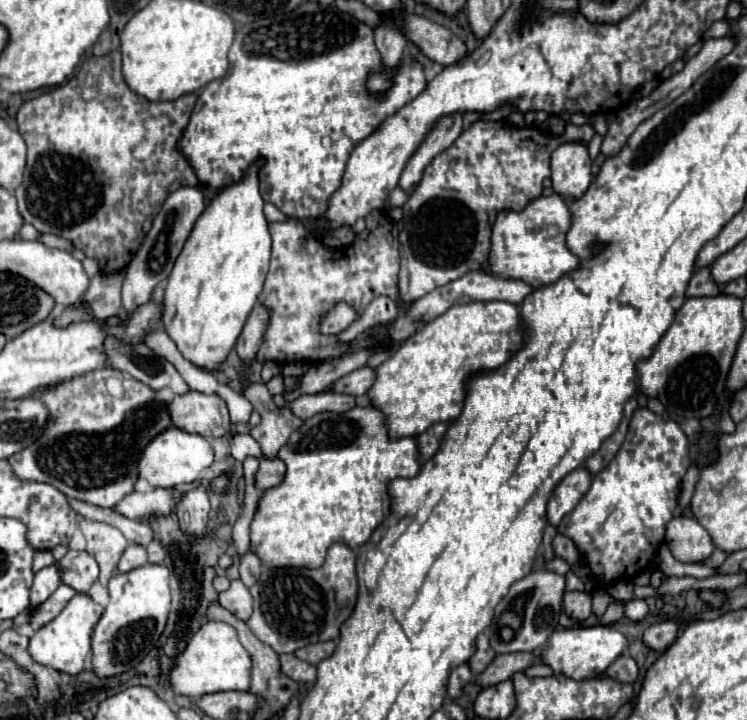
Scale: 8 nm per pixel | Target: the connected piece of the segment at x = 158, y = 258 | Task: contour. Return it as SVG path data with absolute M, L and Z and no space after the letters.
M179 187L175 193L171 193L167 197L161 211L155 215L155 221L153 221L149 233L145 235L139 251L135 253L133 261L127 265L127 271L125 271L121 299L123 299L123 307L129 313L133 313L139 305L149 303L159 281L169 277L173 263L179 257L179 253L181 253L189 233L193 231L195 221L203 213L203 209L205 209L205 199L197 187Z

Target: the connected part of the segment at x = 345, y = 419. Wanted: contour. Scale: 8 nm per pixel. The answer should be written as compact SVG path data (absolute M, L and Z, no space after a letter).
M355 407L343 415L331 411L317 413L291 435L291 441L279 451L279 457L287 465L285 479L281 485L263 493L251 523L251 549L261 557L263 565L269 567L317 569L323 565L329 545L345 543L357 549L367 543L371 533L391 513L389 481L397 477L415 477L421 469L417 441L413 437L391 441L387 417L377 407Z

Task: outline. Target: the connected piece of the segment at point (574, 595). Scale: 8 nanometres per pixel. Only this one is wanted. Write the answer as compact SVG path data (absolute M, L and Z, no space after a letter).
M569 591L565 593L563 607L573 621L581 623L591 615L591 595L585 591Z

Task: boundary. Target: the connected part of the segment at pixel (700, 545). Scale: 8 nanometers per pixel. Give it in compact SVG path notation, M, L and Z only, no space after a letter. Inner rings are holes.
M675 517L667 523L665 543L681 563L703 563L715 551L709 533L689 517Z

